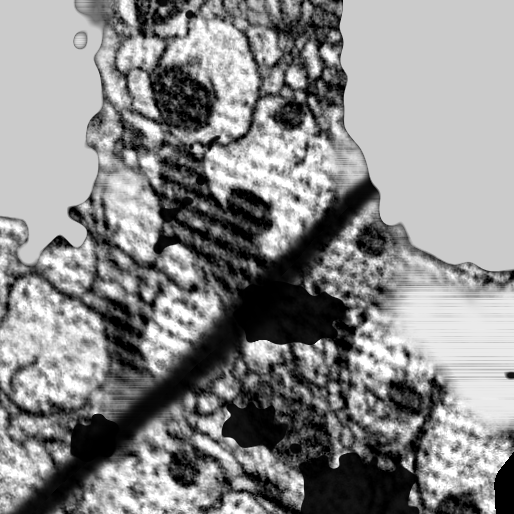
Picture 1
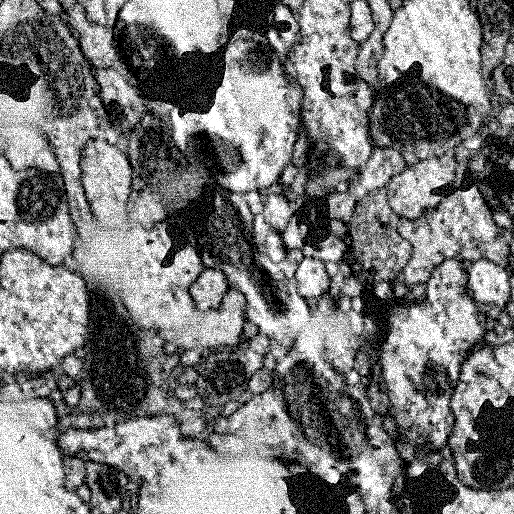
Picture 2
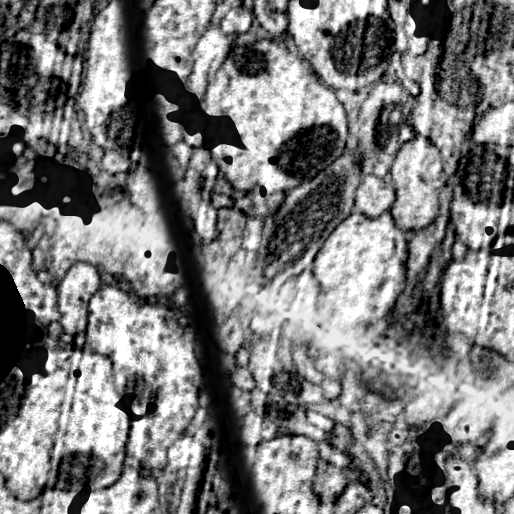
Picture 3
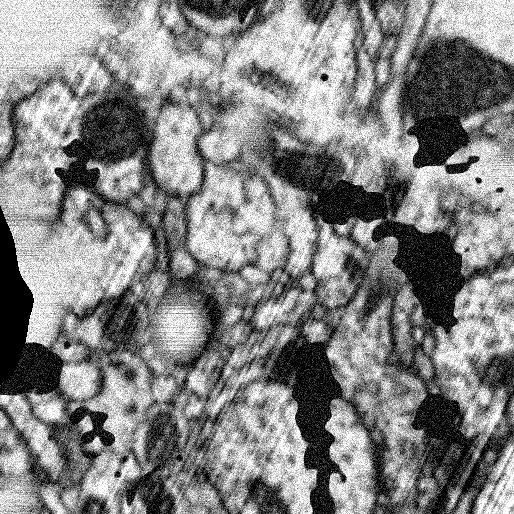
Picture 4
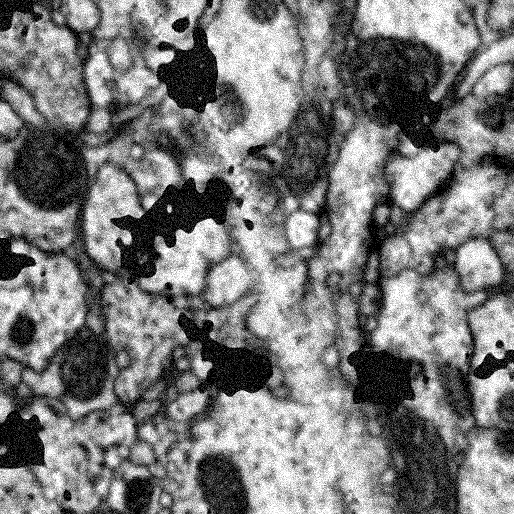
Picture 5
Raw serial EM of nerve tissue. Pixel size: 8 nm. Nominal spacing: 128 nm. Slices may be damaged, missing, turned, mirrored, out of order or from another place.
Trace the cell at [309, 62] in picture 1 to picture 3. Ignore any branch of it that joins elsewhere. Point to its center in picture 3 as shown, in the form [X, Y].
[212, 46]

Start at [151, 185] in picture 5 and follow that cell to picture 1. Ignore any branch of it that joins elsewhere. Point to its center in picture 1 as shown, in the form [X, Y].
[181, 263]

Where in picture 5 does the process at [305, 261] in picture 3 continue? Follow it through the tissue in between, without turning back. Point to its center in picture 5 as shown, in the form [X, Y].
[288, 282]

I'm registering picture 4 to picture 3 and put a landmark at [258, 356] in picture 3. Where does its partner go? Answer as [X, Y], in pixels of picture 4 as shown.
[306, 315]

